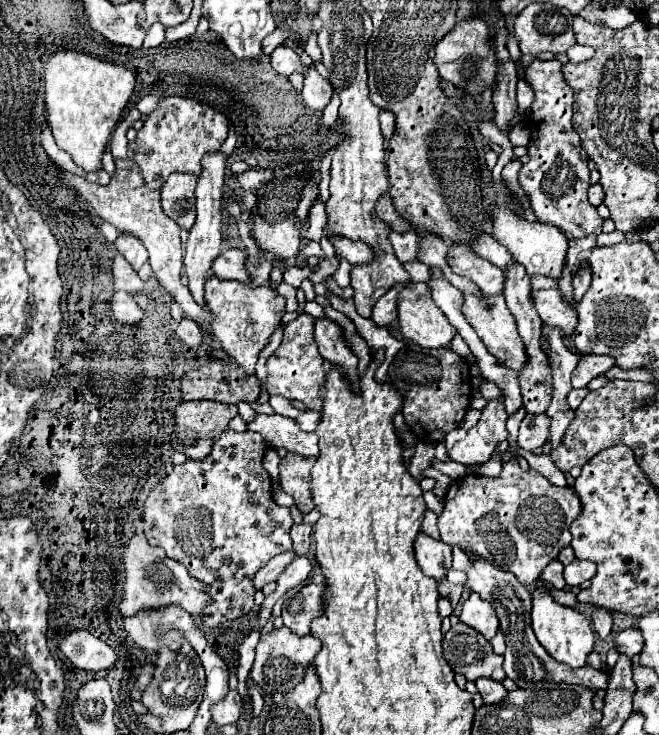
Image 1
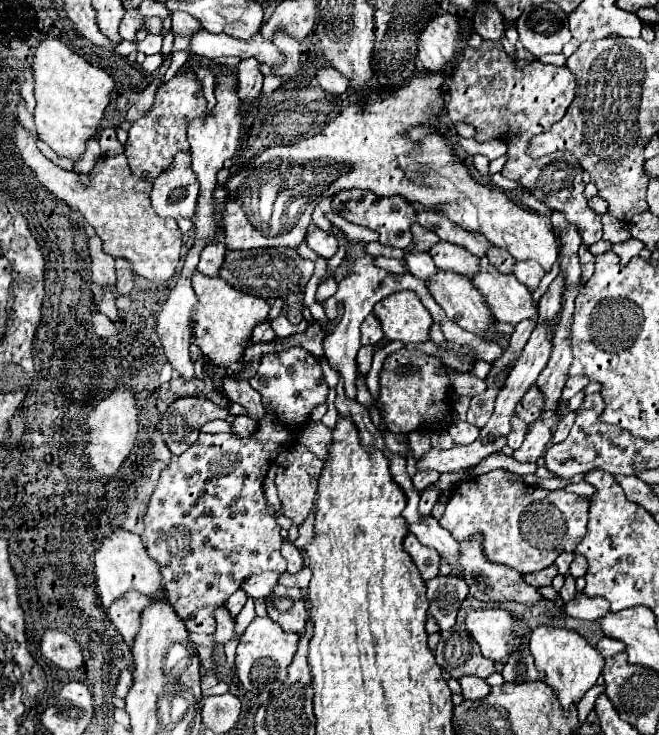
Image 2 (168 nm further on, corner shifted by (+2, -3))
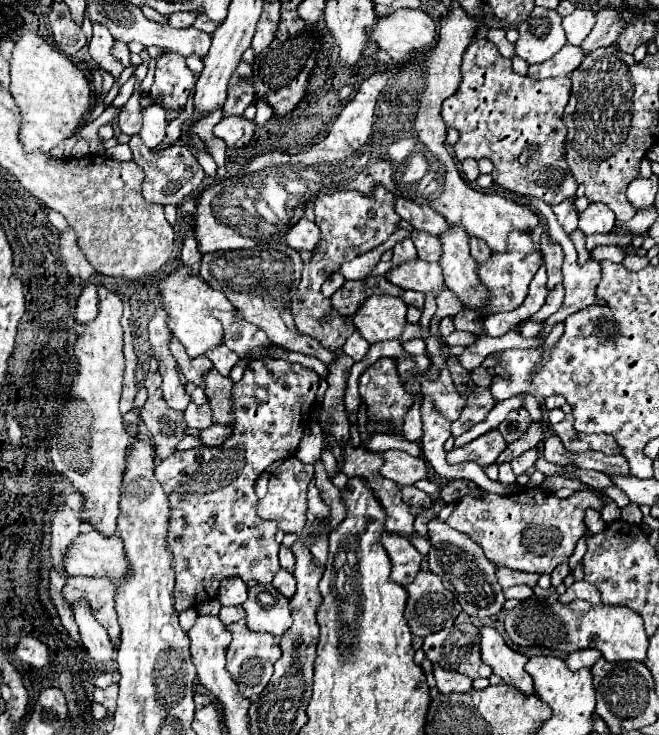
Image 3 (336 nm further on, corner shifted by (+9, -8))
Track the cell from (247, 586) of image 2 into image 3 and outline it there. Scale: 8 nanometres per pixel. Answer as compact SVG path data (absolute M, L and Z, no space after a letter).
M229 578L219 586L219 602L223 606L241 606L247 600L247 584L241 578Z

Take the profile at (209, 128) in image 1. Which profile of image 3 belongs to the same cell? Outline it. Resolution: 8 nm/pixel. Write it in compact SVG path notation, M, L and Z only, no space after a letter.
M165 52L157 58L151 100L169 112L181 112L195 82L197 78L187 68L185 58L175 52Z

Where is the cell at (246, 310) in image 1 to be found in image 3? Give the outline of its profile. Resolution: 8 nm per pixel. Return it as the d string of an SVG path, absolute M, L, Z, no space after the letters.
M181 268L175 270L173 274L165 276L159 282L159 288L161 288L161 296L163 296L163 306L169 312L169 328L173 332L173 336L185 346L189 356L203 356L209 350L221 346L223 328L221 328L221 322L211 316L211 310L237 312L233 308L233 304L225 298L223 292L213 290L205 280L201 280L201 276L183 272Z

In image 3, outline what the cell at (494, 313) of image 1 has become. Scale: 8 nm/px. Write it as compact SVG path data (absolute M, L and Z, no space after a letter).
M411 260L407 264L393 268L387 274L387 280L403 290L417 290L435 296L447 288L441 266L437 262L423 262L423 260Z

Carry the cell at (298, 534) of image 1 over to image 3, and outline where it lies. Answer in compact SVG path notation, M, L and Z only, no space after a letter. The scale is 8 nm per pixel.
M279 568L277 570L277 576L273 578L271 582L273 588L277 588L281 594L285 594L287 598L291 598L295 594L295 580L293 580L293 574L285 568Z

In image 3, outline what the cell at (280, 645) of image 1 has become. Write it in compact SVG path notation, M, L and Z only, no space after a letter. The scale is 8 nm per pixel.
M239 620L235 624L227 626L233 634L231 646L227 650L227 672L233 676L235 684L239 686L239 692L247 698L257 696L269 682L269 678L273 676L273 664L279 660L281 656L281 648L277 644L275 636L269 634L259 634L247 628L245 620Z

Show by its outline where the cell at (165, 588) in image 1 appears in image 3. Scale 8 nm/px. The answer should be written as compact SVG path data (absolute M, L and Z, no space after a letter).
M81 532L65 556L65 570L71 576L111 578L123 582L129 578L129 562L119 536L101 536L101 532Z

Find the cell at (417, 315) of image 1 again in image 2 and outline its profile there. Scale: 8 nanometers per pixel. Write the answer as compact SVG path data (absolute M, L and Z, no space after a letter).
M398 291L374 305L372 315L380 321L384 337L402 343L428 341L432 317L428 309L412 295L412 291Z

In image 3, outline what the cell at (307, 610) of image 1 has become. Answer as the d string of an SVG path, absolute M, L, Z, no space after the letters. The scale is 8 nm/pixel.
M253 584L243 608L247 610L247 626L253 632L283 636L293 624L289 600L271 584Z

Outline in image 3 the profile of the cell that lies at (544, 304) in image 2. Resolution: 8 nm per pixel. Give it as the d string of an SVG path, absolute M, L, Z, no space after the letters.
M547 236L541 238L541 252L547 264L547 290L553 290L561 282L561 264L563 264L563 250L559 244L549 244Z

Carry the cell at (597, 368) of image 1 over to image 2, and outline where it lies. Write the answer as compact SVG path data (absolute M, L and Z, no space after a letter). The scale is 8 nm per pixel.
M570 377L566 381L564 389L562 389L562 399L568 401L572 395L576 395L578 391L582 391L586 385L588 385L588 379L584 379L584 377Z

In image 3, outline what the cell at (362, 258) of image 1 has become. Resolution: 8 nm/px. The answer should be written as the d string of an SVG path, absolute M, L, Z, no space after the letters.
M301 218L285 236L285 242L295 248L297 252L301 250L309 250L313 252L313 248L317 248L319 244L319 238L321 238L321 232L317 228L315 222L307 220L307 218Z

